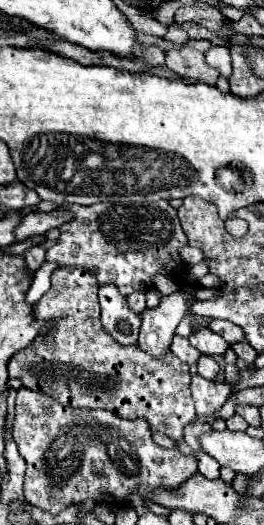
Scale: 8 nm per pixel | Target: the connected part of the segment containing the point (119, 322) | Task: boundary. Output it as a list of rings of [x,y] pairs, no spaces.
[[[111,285],[99,287],[99,303],[101,303],[101,323],[105,331],[125,347],[135,345],[141,327],[141,317],[127,307],[127,299],[119,295],[117,287]]]

